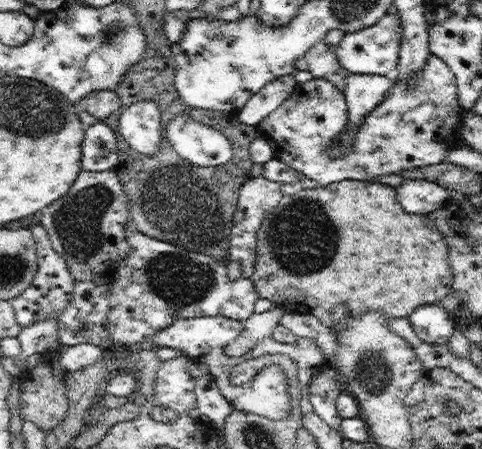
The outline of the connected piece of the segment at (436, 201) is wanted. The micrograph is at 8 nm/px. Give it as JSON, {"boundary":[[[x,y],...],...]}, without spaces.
{"boundary":[[[404,179],[396,187],[396,200],[406,212],[427,215],[436,211],[450,200],[450,195],[439,184],[424,179]]]}

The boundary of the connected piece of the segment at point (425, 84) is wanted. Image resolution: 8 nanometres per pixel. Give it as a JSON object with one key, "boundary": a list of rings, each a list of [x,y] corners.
{"boundary":[[[430,53],[426,65],[418,69],[414,77],[410,77],[406,82],[395,77],[394,85],[390,87],[390,94],[386,93],[384,102],[378,104],[364,118],[361,128],[358,129],[357,138],[352,144],[352,150],[348,150],[348,154],[332,158],[328,154],[328,149],[332,139],[345,130],[348,123],[348,106],[345,94],[334,83],[324,78],[313,78],[298,83],[288,99],[259,122],[258,136],[274,148],[276,159],[307,176],[307,180],[313,185],[326,186],[347,180],[372,181],[376,176],[398,174],[404,169],[440,164],[446,156],[449,156],[450,150],[456,149],[456,144],[464,141],[459,135],[459,128],[466,110],[460,105],[457,90],[456,79],[450,67],[444,60]]]}

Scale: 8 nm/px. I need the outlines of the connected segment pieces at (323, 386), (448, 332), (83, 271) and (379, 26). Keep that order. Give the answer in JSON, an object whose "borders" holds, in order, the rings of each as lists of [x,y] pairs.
{"borders":[[[[325,366],[315,377],[309,386],[308,399],[316,416],[322,418],[328,426],[339,430],[343,419],[336,409],[335,401],[342,392],[348,392],[335,380],[338,371],[334,367]]],[[[440,303],[418,306],[409,316],[416,337],[430,345],[446,345],[455,331],[456,318]]],[[[114,168],[104,172],[84,171],[79,173],[78,178],[72,183],[68,192],[56,202],[52,202],[43,210],[42,224],[48,231],[48,238],[56,253],[60,254],[68,263],[72,277],[74,277],[74,290],[72,298],[68,300],[66,310],[58,316],[59,341],[66,347],[72,347],[83,343],[94,346],[105,346],[109,335],[106,328],[106,318],[110,314],[110,308],[116,304],[116,299],[110,295],[115,263],[119,262],[128,252],[126,243],[126,228],[129,225],[130,197],[124,191],[124,185],[120,182],[118,173]]],[[[391,10],[376,24],[360,29],[358,32],[345,33],[336,49],[336,56],[338,62],[349,73],[393,76],[398,65],[400,45],[402,45],[400,18]]]]}

